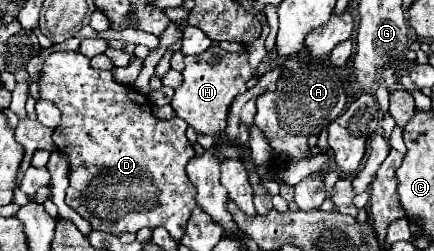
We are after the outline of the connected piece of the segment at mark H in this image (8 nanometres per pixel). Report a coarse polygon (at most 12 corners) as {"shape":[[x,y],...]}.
{"shape":[[247,53],[185,57],[171,107],[203,135],[225,129],[253,77]]}

